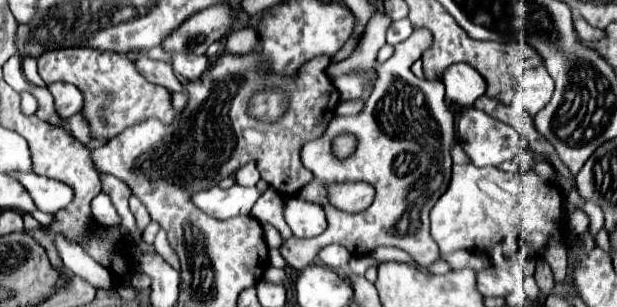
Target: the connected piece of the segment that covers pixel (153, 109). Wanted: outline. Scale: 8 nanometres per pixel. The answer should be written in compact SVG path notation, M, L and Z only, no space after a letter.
M92 47L54 49L38 57L38 73L44 79L44 83L66 81L82 91L84 95L82 113L90 123L90 133L94 139L116 137L132 123L138 123L140 119L146 117L158 117L164 119L164 123L170 123L176 113L170 93L164 91L164 87L148 83L136 71L132 61L114 51L100 51Z

